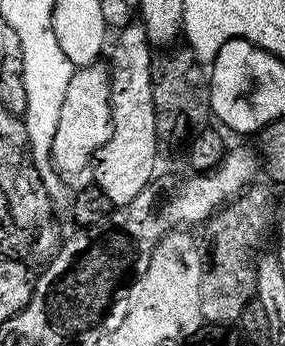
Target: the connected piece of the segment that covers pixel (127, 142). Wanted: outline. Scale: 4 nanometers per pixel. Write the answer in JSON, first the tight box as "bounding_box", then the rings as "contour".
{"bounding_box":[89,22,159,206],"contour":[[[142,22],[118,29],[116,36],[119,37],[116,38],[115,45],[113,45],[113,40],[109,48],[109,56],[111,52],[109,71],[111,74],[112,136],[94,152],[89,172],[95,175],[94,187],[105,190],[105,195],[108,196],[113,206],[122,206],[133,202],[133,198],[137,198],[137,194],[141,194],[141,190],[145,190],[145,186],[152,183],[154,176],[151,175],[155,172],[155,160],[157,161],[159,152],[154,122],[153,82],[151,81],[153,45],[147,38],[147,31]]]}

